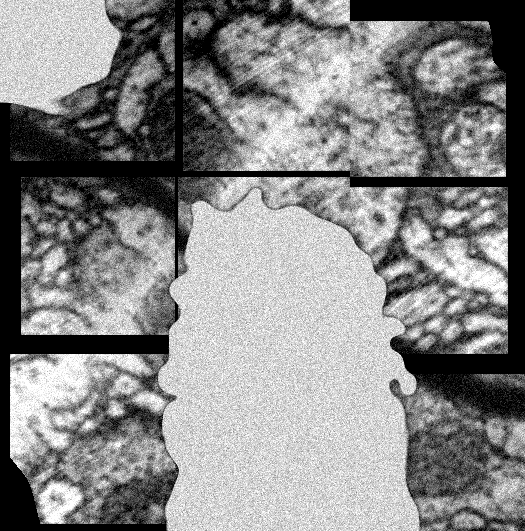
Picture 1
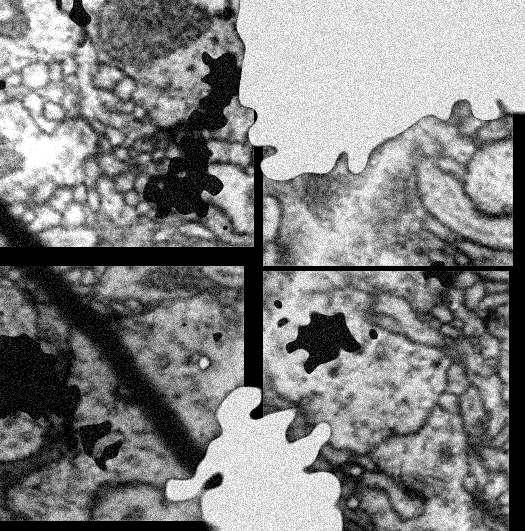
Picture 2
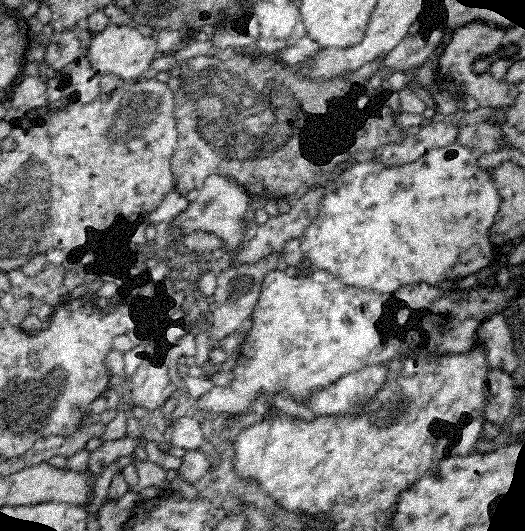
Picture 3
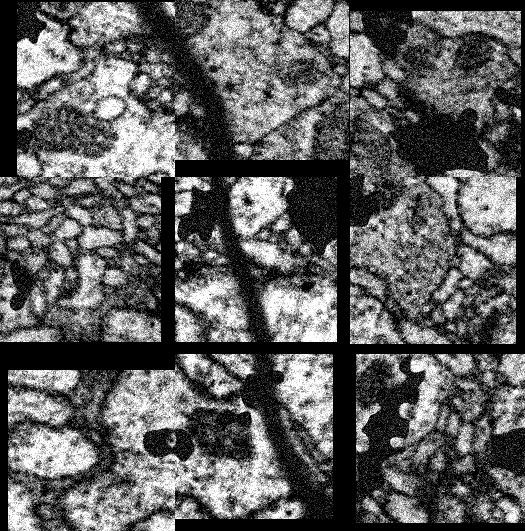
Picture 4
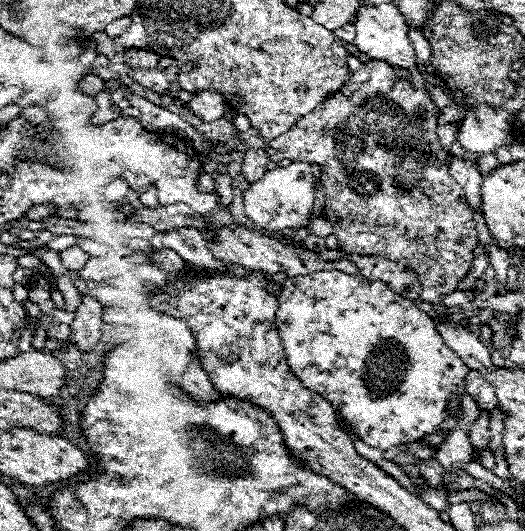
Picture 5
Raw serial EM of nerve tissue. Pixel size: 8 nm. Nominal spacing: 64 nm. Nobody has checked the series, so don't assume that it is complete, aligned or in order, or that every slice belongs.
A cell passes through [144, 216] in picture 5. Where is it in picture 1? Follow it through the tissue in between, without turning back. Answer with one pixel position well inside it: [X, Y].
[396, 312]

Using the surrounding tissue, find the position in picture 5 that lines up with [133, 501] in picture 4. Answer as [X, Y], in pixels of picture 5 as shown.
[111, 505]

